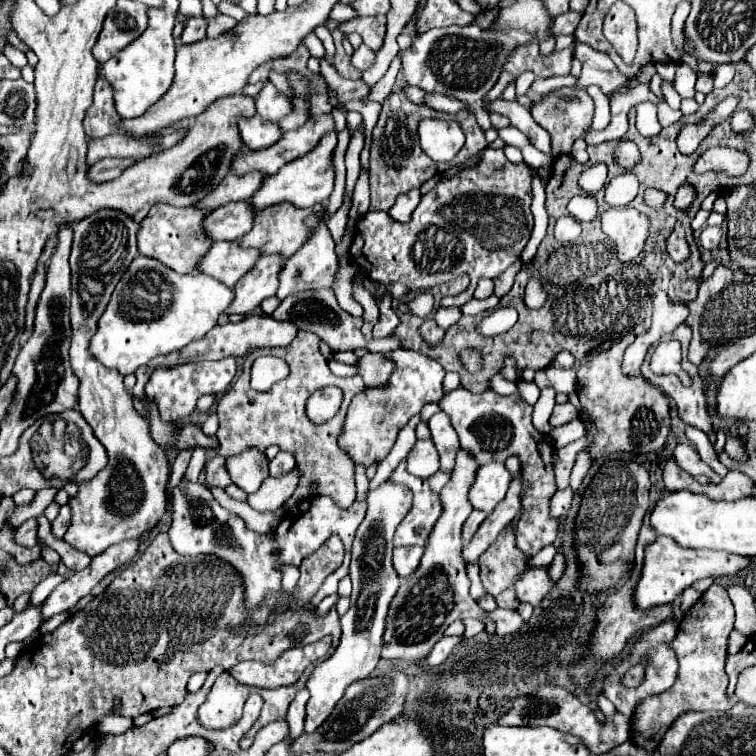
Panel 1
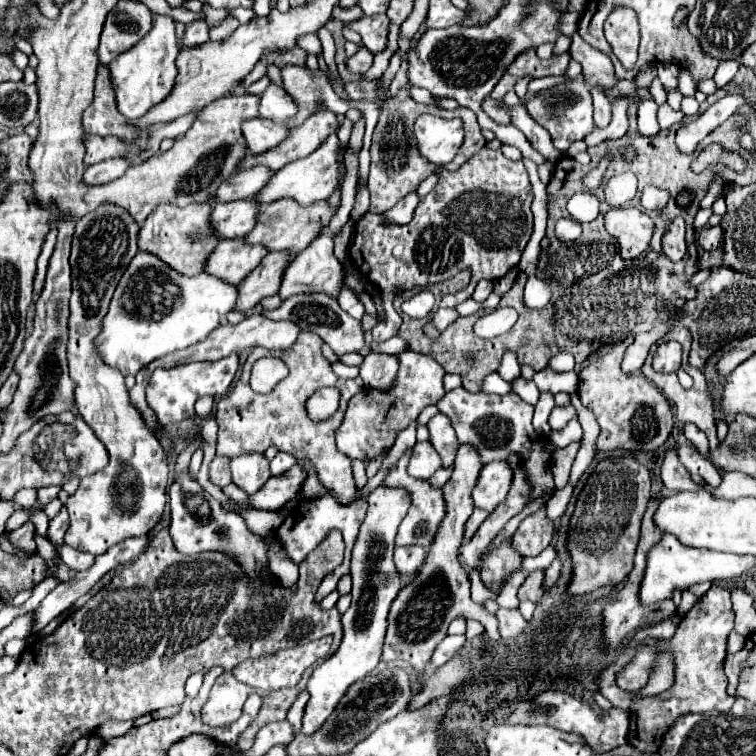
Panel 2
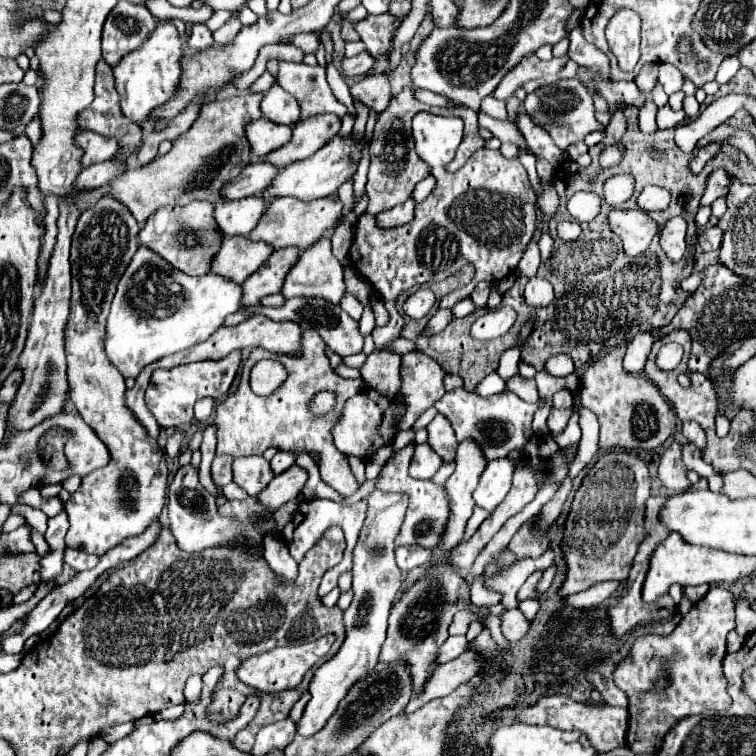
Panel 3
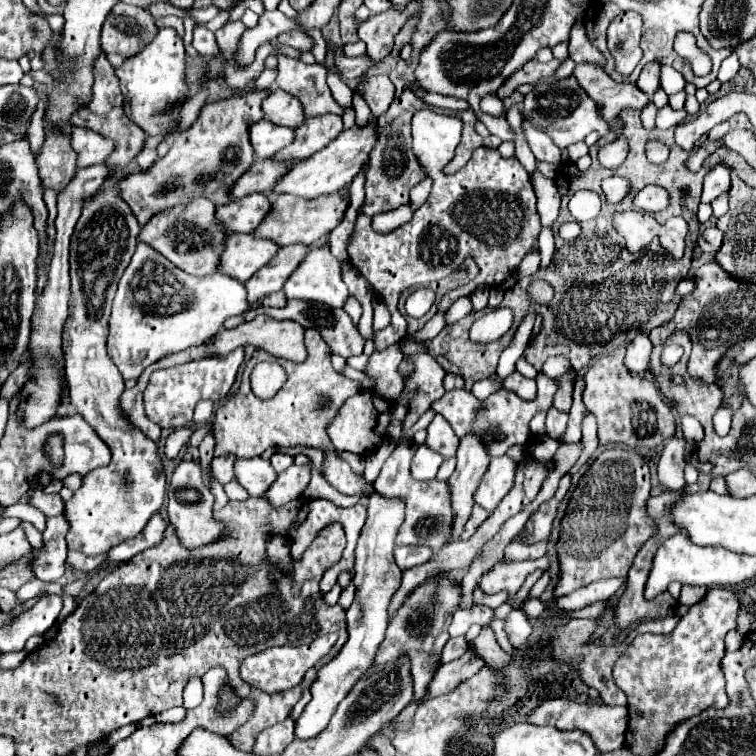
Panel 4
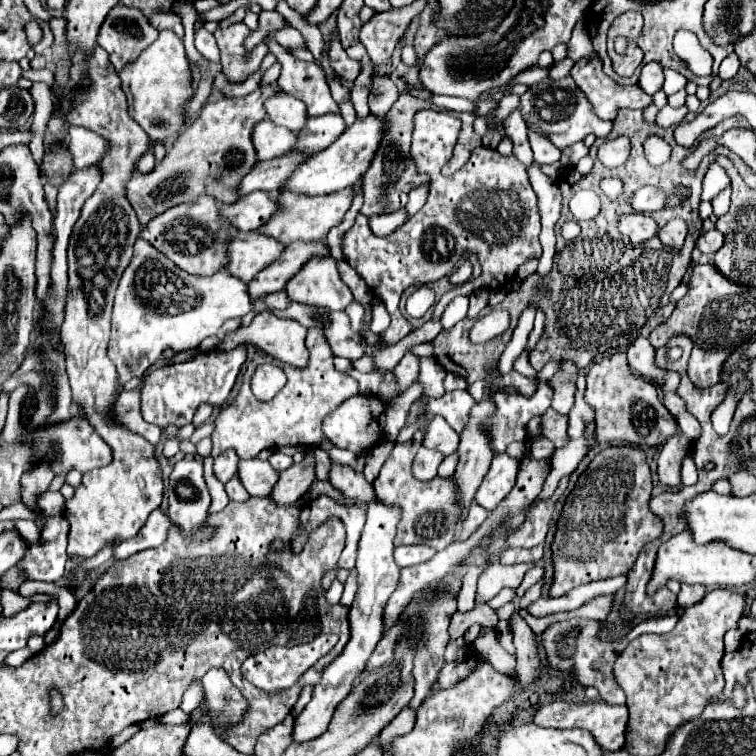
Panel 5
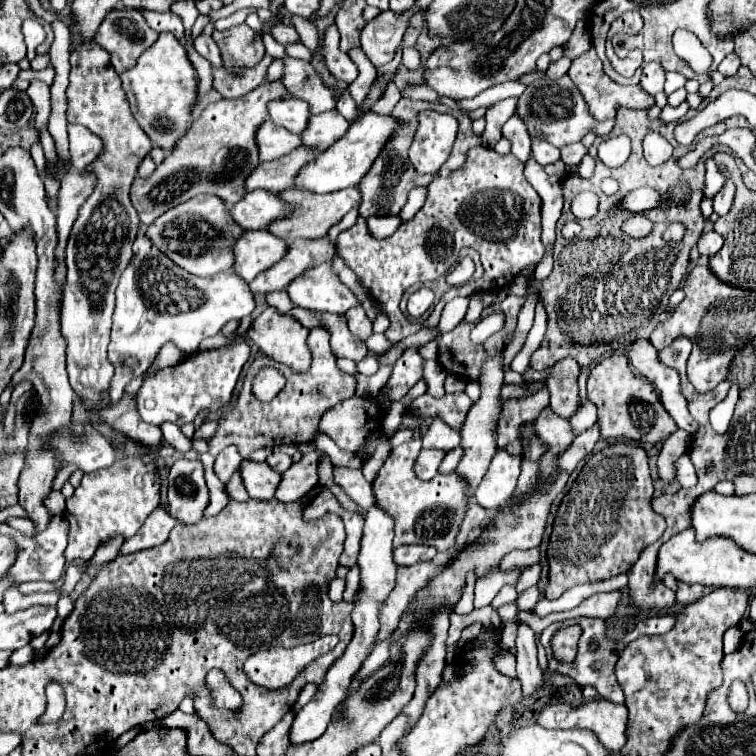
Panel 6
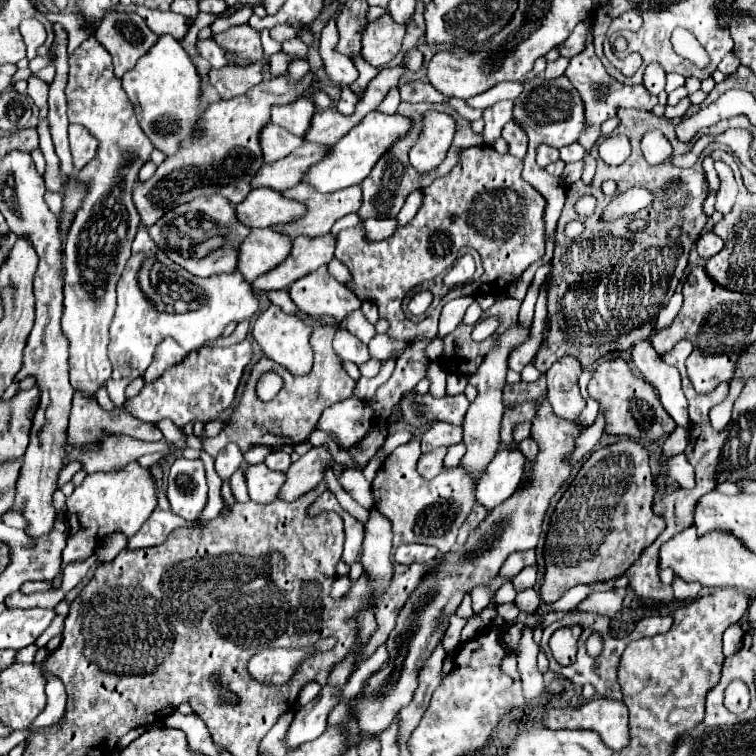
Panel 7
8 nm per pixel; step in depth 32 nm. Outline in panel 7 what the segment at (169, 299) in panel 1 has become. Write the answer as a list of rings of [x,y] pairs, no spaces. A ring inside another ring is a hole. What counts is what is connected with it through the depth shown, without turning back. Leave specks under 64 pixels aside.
[[[140,226],[138,234],[132,242],[132,256],[130,262],[126,262],[126,268],[118,280],[118,306],[112,318],[112,326],[110,326],[110,344],[108,344],[108,356],[112,362],[112,376],[106,382],[108,394],[112,402],[126,402],[124,390],[126,386],[144,374],[144,370],[150,366],[152,362],[152,354],[154,348],[166,338],[172,336],[186,352],[198,350],[202,348],[206,342],[212,342],[216,338],[222,336],[222,330],[230,324],[230,322],[242,322],[242,320],[250,320],[256,310],[258,310],[258,298],[252,292],[252,286],[246,282],[246,278],[238,272],[234,274],[214,274],[208,278],[198,278],[192,276],[190,272],[182,270],[178,264],[170,262],[170,258],[166,258],[166,254],[152,242],[148,228]]]

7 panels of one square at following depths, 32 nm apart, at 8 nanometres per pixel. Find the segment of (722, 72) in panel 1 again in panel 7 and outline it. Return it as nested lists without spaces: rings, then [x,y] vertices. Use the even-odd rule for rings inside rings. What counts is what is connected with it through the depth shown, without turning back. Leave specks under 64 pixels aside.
[[[733,52],[727,54],[718,65],[718,69],[726,76],[734,73],[740,65],[739,59]]]

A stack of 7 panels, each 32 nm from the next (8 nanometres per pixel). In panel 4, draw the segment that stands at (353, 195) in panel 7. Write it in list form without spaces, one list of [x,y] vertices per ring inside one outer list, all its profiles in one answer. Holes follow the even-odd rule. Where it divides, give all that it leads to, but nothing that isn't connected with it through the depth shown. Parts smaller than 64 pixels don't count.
[[[334,192],[330,196],[318,196],[312,200],[292,196],[292,194],[278,194],[274,200],[274,210],[268,214],[266,222],[258,226],[254,236],[270,238],[278,242],[278,246],[288,246],[294,242],[302,242],[308,246],[318,244],[326,238],[326,234],[332,228],[336,228],[342,222],[342,214],[348,210],[348,206],[350,206],[350,200],[344,198],[340,192]]]

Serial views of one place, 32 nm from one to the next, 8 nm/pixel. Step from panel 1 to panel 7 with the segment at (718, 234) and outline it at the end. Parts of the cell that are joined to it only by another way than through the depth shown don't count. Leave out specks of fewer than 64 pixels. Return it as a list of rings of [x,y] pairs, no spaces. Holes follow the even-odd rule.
[[[712,232],[702,234],[698,238],[698,242],[696,242],[696,250],[698,250],[700,258],[706,258],[706,260],[712,258],[712,256],[716,256],[722,250],[722,246],[724,246],[724,242],[718,236],[714,236]]]

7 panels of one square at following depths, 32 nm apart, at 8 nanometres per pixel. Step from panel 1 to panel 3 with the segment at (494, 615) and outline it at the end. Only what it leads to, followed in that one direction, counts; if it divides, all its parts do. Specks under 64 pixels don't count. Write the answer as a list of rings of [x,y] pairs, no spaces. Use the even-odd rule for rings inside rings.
[[[520,608],[508,610],[506,614],[500,616],[500,620],[502,620],[502,632],[510,642],[520,642],[524,638],[524,634],[528,634],[528,630],[530,630],[530,622],[520,612]]]

